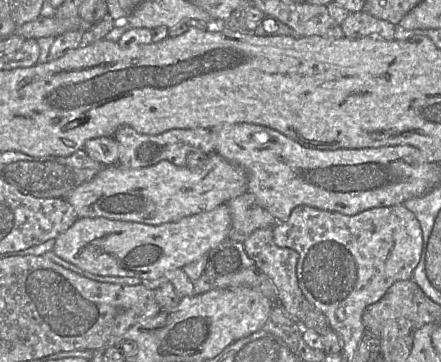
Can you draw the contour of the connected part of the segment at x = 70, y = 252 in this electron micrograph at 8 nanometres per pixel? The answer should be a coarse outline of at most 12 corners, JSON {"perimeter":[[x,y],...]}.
{"perimeter":[[227,204],[148,225],[78,218],[53,252],[155,280],[228,239]]}

